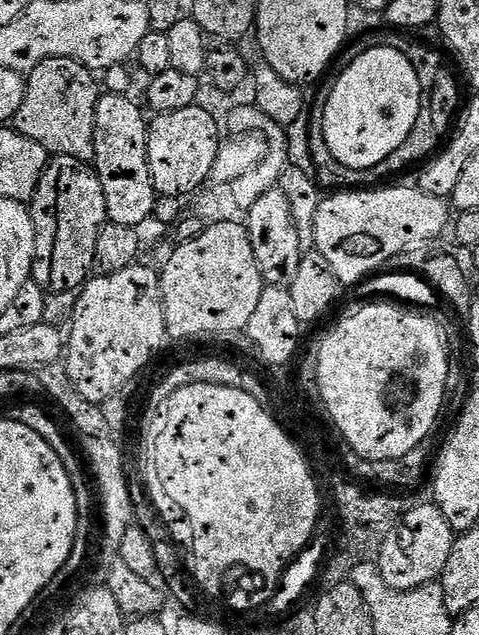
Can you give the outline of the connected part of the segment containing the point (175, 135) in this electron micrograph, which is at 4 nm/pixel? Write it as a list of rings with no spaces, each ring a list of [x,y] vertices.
[[[200,106],[160,113],[156,119],[149,124],[149,169],[153,188],[161,198],[196,193],[213,175],[219,147],[215,119]]]

